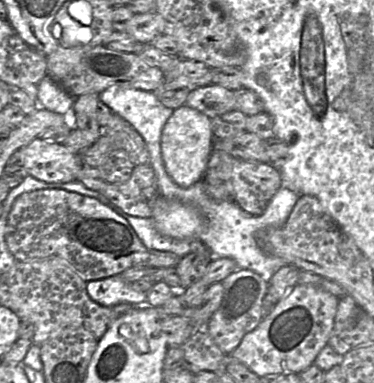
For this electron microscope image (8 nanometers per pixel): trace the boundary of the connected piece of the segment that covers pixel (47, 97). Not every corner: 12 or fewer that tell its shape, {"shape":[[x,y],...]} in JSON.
{"shape":[[51,76],[38,85],[38,106],[70,116],[75,98]]}

